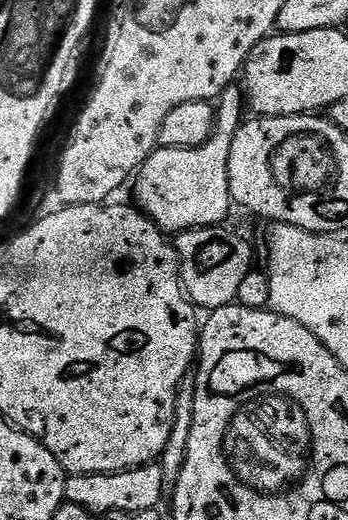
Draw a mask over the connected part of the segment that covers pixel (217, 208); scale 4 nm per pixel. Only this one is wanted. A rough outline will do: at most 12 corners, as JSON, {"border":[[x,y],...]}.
{"border":[[243,91],[217,103],[214,135],[159,148],[132,182],[137,209],[167,235],[222,226]]}

